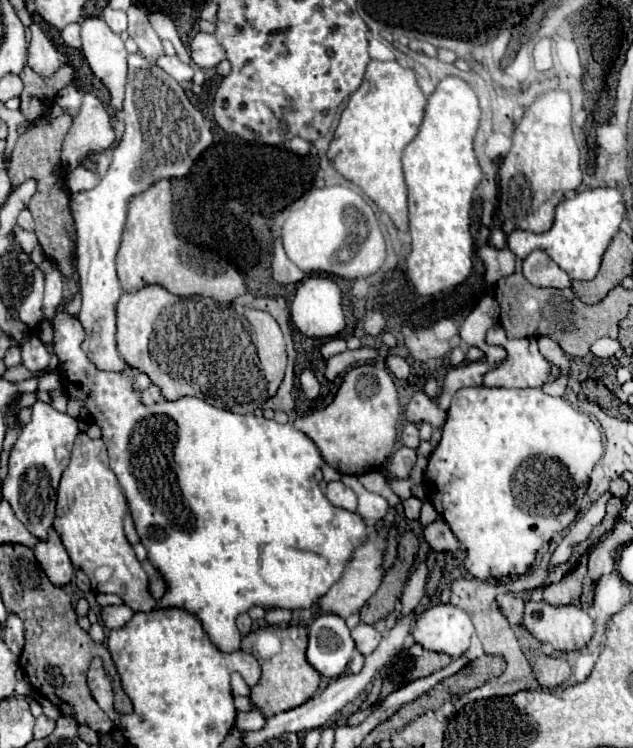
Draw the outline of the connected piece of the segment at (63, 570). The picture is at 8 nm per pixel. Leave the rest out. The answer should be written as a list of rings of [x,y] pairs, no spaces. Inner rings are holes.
[[[56,530],[48,532],[46,542],[38,542],[34,546],[34,556],[36,556],[38,564],[42,566],[42,570],[46,572],[46,576],[52,580],[52,584],[66,586],[72,580],[74,566],[66,554]]]

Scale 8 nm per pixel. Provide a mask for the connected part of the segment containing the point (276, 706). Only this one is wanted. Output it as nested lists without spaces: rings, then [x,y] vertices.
[[[284,626],[276,628],[278,638],[282,642],[282,654],[276,654],[272,658],[260,658],[256,652],[256,634],[248,634],[242,638],[242,650],[256,656],[262,668],[262,676],[256,686],[250,688],[250,700],[254,706],[262,712],[264,718],[270,718],[278,712],[292,710],[300,704],[304,704],[308,698],[314,696],[320,684],[320,674],[308,664],[306,660],[306,646],[308,646],[308,630],[304,626]]]

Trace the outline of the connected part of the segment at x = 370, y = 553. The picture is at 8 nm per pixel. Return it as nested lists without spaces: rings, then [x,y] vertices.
[[[370,532],[368,542],[362,544],[360,548],[356,548],[354,558],[346,566],[342,578],[320,598],[318,610],[326,612],[326,614],[336,614],[336,616],[342,616],[342,618],[348,618],[352,612],[358,612],[368,602],[368,598],[378,590],[378,586],[382,582],[382,554],[384,554],[384,548],[386,548],[384,532]]]

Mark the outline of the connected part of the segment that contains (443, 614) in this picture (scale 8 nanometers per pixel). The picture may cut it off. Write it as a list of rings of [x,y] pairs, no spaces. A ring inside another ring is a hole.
[[[436,604],[426,608],[412,628],[412,636],[426,650],[444,652],[450,658],[462,656],[474,636],[470,616],[452,604]]]

